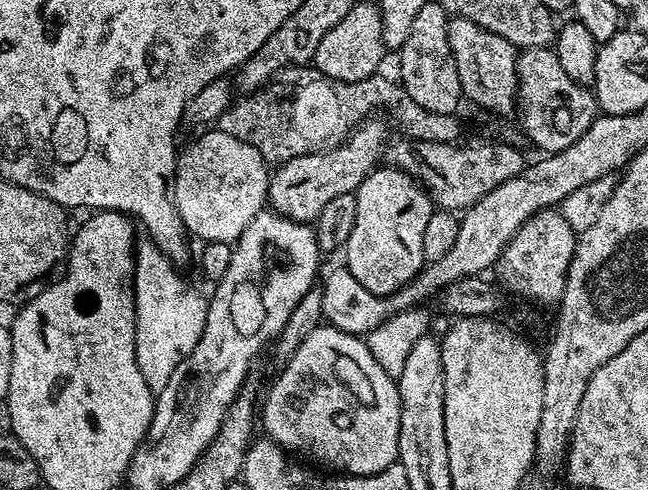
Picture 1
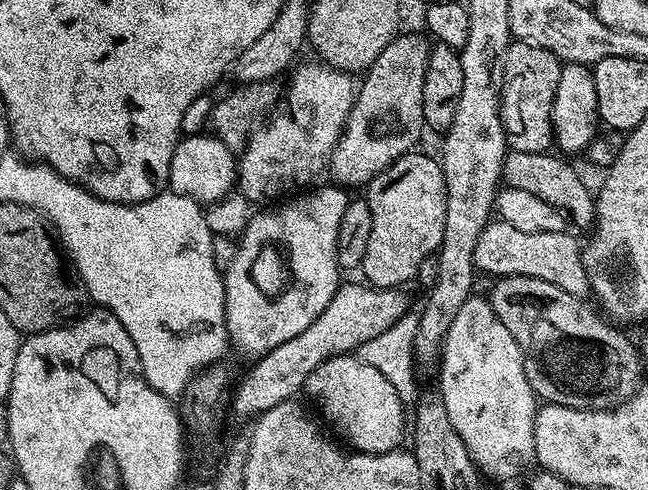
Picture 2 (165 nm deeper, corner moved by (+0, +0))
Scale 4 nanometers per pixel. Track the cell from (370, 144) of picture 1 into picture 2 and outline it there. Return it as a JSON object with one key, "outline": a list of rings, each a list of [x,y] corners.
{"outline":[[[401,31],[363,73],[350,118],[346,118],[340,141],[328,160],[327,171],[332,172],[337,185],[367,186],[398,157],[405,156],[419,145],[416,143],[420,140],[420,131],[426,128],[422,114],[422,82],[426,78],[430,51],[429,37],[424,36]]]}

